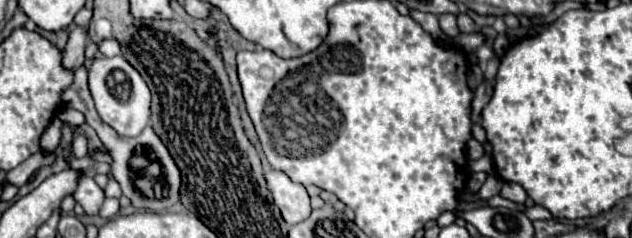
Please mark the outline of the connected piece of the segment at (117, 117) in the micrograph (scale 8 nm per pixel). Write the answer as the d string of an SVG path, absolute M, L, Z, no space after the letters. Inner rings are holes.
M113 56L113 58L97 58L93 60L91 68L89 68L89 90L91 90L91 96L95 100L95 108L97 108L97 114L99 118L109 124L119 136L139 136L141 130L149 124L149 118L151 118L151 92L145 84L145 80L141 78L141 74L123 58L123 56ZM113 70L121 70L125 72L127 76L127 82L131 84L131 92L129 92L129 98L127 100L117 100L113 90L111 90L111 84L109 84L109 78L113 74Z

